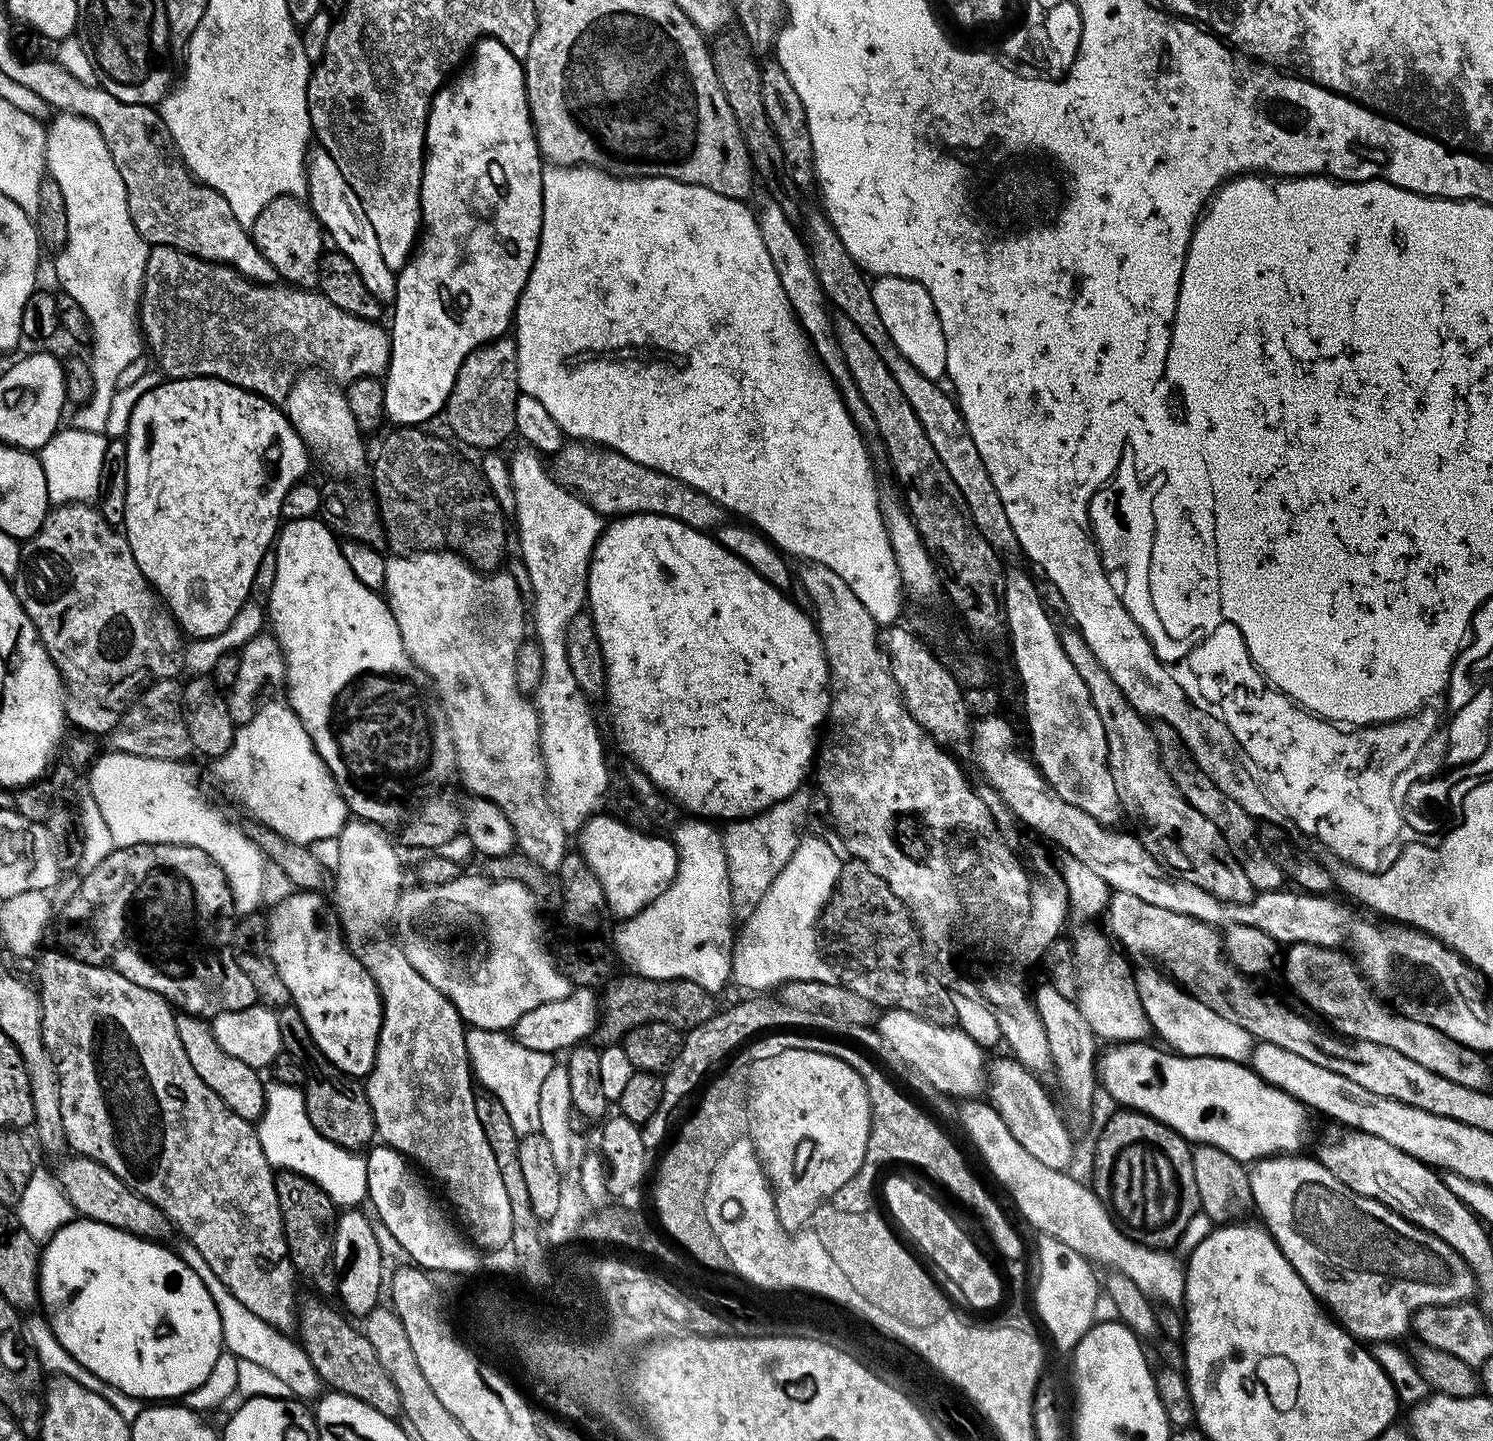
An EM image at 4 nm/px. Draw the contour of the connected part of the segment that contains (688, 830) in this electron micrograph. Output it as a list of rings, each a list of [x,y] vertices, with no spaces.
[[[707,818],[684,819],[681,819],[674,828],[676,854],[680,858],[680,865],[676,867],[676,877],[664,895],[650,909],[621,923],[624,925],[620,928],[620,944],[628,951],[628,956],[636,967],[633,969],[639,975],[648,976],[651,980],[698,982],[698,986],[716,994],[732,976],[732,947],[736,944],[736,928],[732,925],[734,905],[730,870],[726,866],[724,833]]]

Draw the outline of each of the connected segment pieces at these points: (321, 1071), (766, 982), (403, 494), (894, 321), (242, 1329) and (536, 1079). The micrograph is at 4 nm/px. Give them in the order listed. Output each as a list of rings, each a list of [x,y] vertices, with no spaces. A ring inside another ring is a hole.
[[[289,1002],[283,1008],[275,1009],[275,1014],[278,1018],[281,1049],[289,1052],[304,1067],[306,1073],[306,1083],[302,1088],[304,1105],[314,1130],[318,1130],[318,1134],[322,1134],[322,1138],[343,1148],[367,1149],[377,1139],[377,1134],[374,1114],[370,1110],[365,1085],[359,1079],[347,1076],[345,1072],[338,1070],[325,1058],[322,1050],[318,1050],[318,1046],[310,1038],[310,1030],[306,1030],[306,1022],[302,1022],[302,1014],[298,1014],[295,1004]]]
[[[805,835],[798,850],[790,854],[790,862],[782,866],[782,874],[774,878],[774,886],[762,898],[754,917],[752,937],[736,964],[736,976],[742,987],[749,988],[749,993],[763,993],[763,988],[776,990],[790,980],[833,979],[832,968],[820,953],[820,915],[825,915],[832,898],[841,863],[841,856],[830,850],[823,835]]]
[[[396,426],[391,430],[393,432],[381,442],[380,449],[374,452],[370,464],[370,488],[380,507],[388,548],[396,554],[447,550],[463,556],[473,568],[482,572],[497,571],[504,556],[504,543],[508,540],[508,532],[504,529],[506,515],[485,484],[484,477],[480,474],[471,476],[458,461],[443,456],[439,446],[424,433],[423,427]]]
[[[881,276],[871,281],[874,310],[886,326],[892,345],[922,374],[930,380],[943,381],[946,376],[946,334],[942,334],[942,322],[934,310],[934,298],[918,282],[901,276]]]
[[[183,1238],[178,1242],[174,1246],[176,1255],[186,1262],[186,1266],[189,1266],[198,1278],[201,1278],[202,1284],[209,1290],[218,1308],[225,1349],[239,1360],[257,1363],[258,1366],[272,1371],[273,1375],[277,1375],[286,1386],[289,1386],[293,1397],[300,1400],[315,1399],[321,1393],[322,1381],[303,1347],[293,1337],[278,1331],[277,1328],[263,1322],[262,1318],[247,1310],[246,1306],[242,1305],[242,1302],[239,1302],[238,1298],[235,1298],[234,1294],[231,1294],[230,1290],[219,1281],[218,1274],[207,1265],[206,1258],[199,1253],[196,1246]]]
[[[469,1027],[464,1033],[468,1062],[479,1087],[506,1108],[510,1123],[519,1137],[537,1131],[538,1092],[546,1074],[554,1065],[547,1052],[530,1050],[519,1044],[507,1031],[486,1032],[483,1028]]]

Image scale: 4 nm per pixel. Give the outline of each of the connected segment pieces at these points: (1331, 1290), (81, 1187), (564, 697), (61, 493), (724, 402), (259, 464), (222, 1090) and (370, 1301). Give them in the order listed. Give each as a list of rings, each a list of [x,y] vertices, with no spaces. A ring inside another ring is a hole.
[[[1281,1154],[1279,1156],[1270,1156],[1263,1160],[1255,1161],[1247,1169],[1250,1190],[1253,1192],[1254,1208],[1256,1212],[1260,1211],[1261,1218],[1259,1217],[1259,1219],[1262,1221],[1263,1227],[1268,1229],[1269,1234],[1272,1235],[1272,1240],[1280,1247],[1282,1254],[1290,1262],[1290,1266],[1294,1266],[1294,1270],[1302,1278],[1302,1282],[1306,1282],[1306,1286],[1315,1294],[1321,1305],[1335,1317],[1340,1327],[1347,1330],[1351,1336],[1356,1337],[1357,1341],[1399,1341],[1401,1339],[1399,1336],[1409,1335],[1412,1326],[1412,1315],[1419,1308],[1442,1306],[1443,1304],[1462,1304],[1471,1301],[1477,1295],[1476,1279],[1472,1276],[1472,1271],[1468,1269],[1467,1262],[1454,1249],[1446,1246],[1446,1242],[1442,1242],[1442,1238],[1438,1238],[1434,1234],[1414,1226],[1409,1220],[1402,1218],[1397,1212],[1391,1212],[1386,1205],[1378,1203],[1377,1200],[1354,1194],[1354,1190],[1342,1186],[1342,1182],[1338,1182],[1338,1178],[1334,1178],[1334,1174],[1330,1174],[1330,1170],[1326,1170],[1326,1166],[1322,1166],[1319,1160],[1311,1155],[1308,1155],[1309,1157],[1304,1155]]]
[[[72,1154],[69,1157],[69,1160],[61,1162],[60,1169],[55,1169],[54,1175],[73,1209],[83,1219],[102,1222],[106,1226],[114,1226],[123,1232],[132,1232],[153,1242],[167,1241],[167,1236],[173,1235],[174,1225],[166,1218],[161,1208],[154,1206],[154,1202],[130,1190],[130,1186],[126,1186],[118,1177],[110,1174],[106,1166],[85,1156]]]
[[[520,446],[513,456],[508,460],[508,468],[510,478],[513,480],[514,498],[517,499],[517,506],[514,513],[514,520],[516,520],[516,528],[520,531],[520,556],[524,559],[524,568],[528,574],[528,584],[532,590],[530,592],[530,624],[536,627],[534,639],[539,644],[544,658],[542,682],[538,686],[538,690],[534,694],[534,703],[536,711],[540,713],[540,721],[543,724],[542,732],[542,747],[544,749],[544,760],[548,765],[548,779],[550,781],[550,795],[556,805],[556,813],[560,815],[560,821],[564,827],[565,832],[569,834],[579,833],[580,829],[584,827],[585,822],[592,819],[601,811],[600,808],[604,804],[604,799],[608,796],[608,760],[604,757],[604,740],[600,737],[600,728],[596,725],[596,716],[592,713],[589,697],[585,696],[584,691],[578,686],[578,682],[574,680],[574,670],[570,668],[570,658],[566,656],[566,630],[570,626],[570,622],[575,616],[581,615],[582,609],[585,607],[588,599],[588,563],[592,560],[592,551],[598,542],[600,533],[604,531],[606,524],[602,519],[600,513],[595,512],[582,496],[576,495],[570,488],[565,488],[551,471],[544,469],[544,464],[540,460],[541,457],[537,455],[533,449],[527,446]]]
[[[64,426],[39,449],[42,470],[46,474],[48,499],[53,505],[86,504],[99,497],[98,478],[102,478],[102,458],[107,445],[108,440],[101,433]]]
[[[548,166],[548,167],[545,167],[545,169],[544,169],[544,173],[543,173],[543,174],[542,174],[542,230],[541,230],[541,231],[540,231],[540,245],[539,245],[539,246],[538,246],[538,250],[537,250],[537,251],[536,251],[536,257],[535,257],[535,258],[534,258],[534,266],[533,266],[533,267],[532,267],[532,269],[531,269],[531,270],[530,270],[530,278],[529,278],[529,279],[528,279],[528,281],[527,281],[527,282],[526,282],[526,286],[525,286],[525,287],[524,287],[524,289],[523,289],[523,290],[522,290],[522,294],[521,294],[521,295],[520,295],[520,301],[518,301],[518,302],[517,302],[517,304],[516,304],[516,314],[515,314],[515,317],[514,317],[514,332],[515,332],[515,328],[516,328],[516,333],[514,333],[514,339],[515,339],[515,341],[516,341],[516,349],[517,349],[517,350],[518,350],[518,382],[519,382],[519,383],[520,383],[520,390],[521,390],[521,393],[523,393],[523,395],[525,395],[525,396],[529,396],[529,397],[530,397],[530,398],[538,398],[538,402],[542,402],[542,406],[546,406],[546,411],[547,411],[547,412],[549,412],[549,413],[550,413],[550,415],[551,415],[551,416],[553,416],[553,417],[554,417],[554,422],[558,422],[558,426],[559,426],[559,427],[560,427],[560,429],[561,429],[561,430],[563,430],[563,431],[564,431],[564,434],[565,434],[565,437],[568,437],[568,438],[573,438],[573,439],[574,439],[574,440],[575,440],[575,441],[578,441],[578,442],[591,442],[591,443],[592,443],[592,444],[593,444],[593,445],[596,445],[596,446],[603,446],[603,447],[604,447],[604,448],[605,448],[605,449],[608,449],[608,450],[611,450],[611,451],[614,451],[614,452],[617,452],[617,453],[618,453],[618,454],[622,454],[622,455],[623,455],[623,456],[625,456],[625,457],[626,457],[626,458],[630,458],[630,462],[638,462],[638,463],[639,463],[639,464],[641,464],[641,465],[642,465],[642,466],[646,466],[646,467],[647,467],[647,468],[653,468],[653,469],[654,469],[654,470],[658,470],[658,471],[659,471],[659,472],[661,472],[661,473],[662,473],[662,474],[666,474],[666,475],[667,475],[667,476],[673,476],[673,477],[674,477],[674,478],[678,478],[678,479],[679,479],[679,480],[680,480],[680,481],[682,481],[682,483],[684,483],[684,484],[689,484],[689,485],[690,485],[690,487],[691,487],[691,488],[697,488],[697,490],[698,490],[698,491],[699,491],[699,492],[704,492],[704,493],[706,493],[706,494],[707,494],[707,496],[709,496],[709,498],[710,498],[710,499],[712,499],[712,501],[714,501],[714,503],[715,503],[715,504],[719,504],[719,505],[720,505],[720,507],[721,507],[721,508],[723,508],[723,509],[725,509],[725,510],[727,510],[727,511],[728,511],[728,512],[729,512],[729,513],[732,513],[732,512],[737,512],[737,514],[738,514],[738,515],[740,515],[740,516],[737,516],[737,517],[739,517],[739,519],[740,519],[740,520],[741,520],[741,521],[744,521],[744,522],[747,522],[747,523],[748,523],[748,524],[749,524],[749,525],[751,525],[751,527],[753,527],[753,528],[755,528],[755,529],[757,529],[757,530],[759,530],[759,531],[761,531],[761,532],[763,532],[763,533],[764,533],[764,535],[765,535],[765,536],[767,536],[767,537],[768,537],[768,539],[769,539],[769,540],[771,540],[771,541],[772,541],[772,543],[773,543],[773,544],[775,544],[775,545],[776,545],[776,547],[777,547],[777,548],[779,548],[779,549],[780,549],[780,550],[781,550],[781,551],[784,551],[784,552],[787,552],[787,550],[788,550],[788,551],[789,551],[789,552],[790,552],[790,553],[791,553],[791,554],[792,554],[792,555],[794,555],[794,556],[801,556],[801,557],[800,557],[800,558],[799,558],[799,559],[800,559],[800,560],[801,560],[801,561],[804,561],[804,562],[811,562],[811,563],[814,563],[814,564],[821,564],[821,565],[822,565],[822,566],[826,566],[826,567],[827,567],[827,568],[829,568],[829,569],[830,569],[830,570],[834,570],[834,574],[838,574],[838,578],[842,578],[842,582],[846,582],[846,586],[850,586],[850,590],[854,590],[854,595],[856,595],[856,596],[857,596],[857,597],[858,597],[858,602],[862,602],[862,606],[866,606],[866,610],[870,610],[870,618],[874,618],[874,622],[875,622],[875,623],[876,623],[876,624],[877,624],[877,626],[892,626],[892,625],[895,625],[895,624],[896,624],[896,623],[897,623],[897,621],[899,621],[899,620],[896,620],[896,619],[898,619],[898,618],[899,618],[899,616],[900,616],[900,606],[899,606],[899,604],[898,604],[898,600],[899,600],[899,598],[900,598],[900,596],[901,596],[901,597],[902,597],[902,585],[901,585],[901,582],[900,582],[900,578],[899,578],[899,575],[898,575],[898,573],[897,573],[897,571],[896,571],[896,563],[895,563],[895,562],[894,562],[894,550],[893,550],[893,549],[892,549],[892,547],[891,547],[891,546],[890,546],[890,538],[889,538],[889,537],[888,537],[888,535],[887,535],[887,534],[886,534],[886,526],[885,526],[885,525],[884,525],[884,510],[883,510],[883,507],[882,507],[882,499],[881,499],[881,500],[880,500],[880,496],[879,496],[879,494],[878,494],[878,493],[876,493],[876,482],[875,482],[875,480],[874,480],[874,479],[873,479],[873,478],[872,478],[872,466],[871,466],[871,464],[870,464],[870,463],[869,463],[869,462],[868,462],[868,450],[867,450],[867,448],[866,448],[866,447],[865,447],[865,446],[864,446],[864,440],[865,440],[865,437],[864,437],[864,436],[863,436],[863,435],[862,435],[862,433],[861,433],[861,431],[860,431],[860,429],[859,429],[859,428],[857,428],[857,427],[856,427],[856,424],[855,424],[855,422],[854,422],[854,421],[853,421],[853,420],[852,420],[852,415],[850,415],[850,413],[849,413],[849,412],[848,412],[848,409],[847,409],[847,408],[845,408],[845,407],[844,407],[844,402],[843,402],[843,400],[841,400],[841,399],[840,399],[840,396],[839,396],[839,392],[838,392],[838,391],[837,391],[837,389],[836,389],[836,388],[835,388],[835,385],[834,385],[834,384],[832,384],[832,382],[831,382],[831,377],[830,377],[830,376],[828,376],[828,374],[827,374],[827,373],[826,373],[826,372],[825,372],[825,370],[824,370],[824,368],[823,368],[823,367],[822,367],[822,365],[821,365],[821,363],[820,363],[820,361],[819,361],[819,360],[817,360],[817,359],[816,359],[816,354],[815,354],[815,352],[813,352],[813,350],[812,350],[812,347],[811,347],[811,345],[810,345],[810,342],[809,342],[809,340],[808,340],[808,338],[807,338],[807,337],[806,337],[806,336],[805,336],[805,335],[804,335],[804,332],[803,332],[803,329],[802,329],[802,328],[801,328],[801,326],[800,326],[800,321],[799,321],[799,320],[797,320],[797,319],[796,319],[796,314],[795,314],[795,312],[793,312],[793,311],[792,311],[792,307],[791,307],[791,306],[790,306],[790,302],[789,302],[789,301],[788,301],[788,299],[787,299],[787,298],[786,298],[786,290],[782,290],[782,282],[778,282],[778,274],[777,274],[777,273],[776,273],[776,271],[775,271],[775,270],[774,270],[774,262],[770,262],[770,254],[766,254],[766,245],[764,245],[764,244],[763,244],[763,242],[762,242],[762,234],[761,234],[761,233],[760,233],[760,227],[759,227],[759,226],[757,226],[757,224],[756,224],[756,216],[755,216],[755,215],[754,215],[754,212],[753,212],[753,209],[752,209],[752,212],[751,212],[751,210],[750,210],[750,209],[748,209],[748,208],[747,208],[747,207],[748,207],[748,206],[749,206],[749,205],[748,205],[748,204],[747,204],[747,203],[745,203],[745,201],[742,201],[742,200],[735,200],[735,199],[734,199],[734,198],[726,198],[726,197],[725,197],[725,196],[723,196],[723,195],[722,195],[722,194],[718,194],[718,193],[717,193],[717,192],[715,192],[715,191],[714,191],[714,190],[710,190],[710,189],[709,189],[709,188],[707,188],[707,187],[706,187],[706,186],[702,186],[702,185],[701,185],[701,184],[683,184],[683,183],[682,183],[682,182],[678,182],[678,181],[677,181],[677,180],[671,180],[671,179],[670,179],[670,178],[662,178],[662,177],[661,177],[661,176],[641,176],[641,177],[639,177],[639,178],[621,178],[621,177],[619,177],[619,176],[611,176],[611,175],[610,175],[610,173],[609,173],[609,172],[604,172],[604,171],[602,171],[602,169],[601,169],[601,168],[589,168],[589,167],[587,167],[587,166]]]
[[[191,376],[189,380],[168,378],[157,388],[150,390],[150,394],[142,394],[142,398],[138,398],[138,406],[134,406],[126,429],[126,514],[122,531],[128,537],[128,545],[134,554],[134,562],[138,562],[138,570],[142,570],[153,592],[164,601],[164,605],[180,625],[181,633],[198,640],[222,634],[222,630],[226,630],[230,622],[234,622],[234,614],[238,614],[238,610],[249,603],[253,595],[252,583],[254,573],[258,571],[258,562],[262,562],[262,554],[273,547],[282,524],[282,498],[286,498],[288,491],[307,477],[304,475],[308,472],[308,460],[310,464],[308,447],[288,421],[287,415],[275,403],[230,382],[212,380],[209,376]]]
[[[180,1014],[176,1017],[178,1038],[182,1038],[182,1050],[186,1050],[186,1058],[190,1058],[190,1066],[194,1066],[194,1074],[226,1102],[226,1106],[238,1118],[243,1120],[259,1121],[260,1113],[264,1107],[265,1081],[260,1081],[261,1073],[255,1068],[246,1066],[239,1058],[234,1058],[218,1046],[218,1040],[212,1034],[212,1027],[207,1019]]]
[[[344,1210],[337,1215],[330,1237],[332,1246],[332,1270],[336,1278],[336,1296],[344,1303],[345,1313],[353,1312],[357,1318],[367,1316],[370,1310],[374,1310],[381,1303],[380,1287],[385,1287],[386,1272],[384,1276],[384,1256],[380,1253],[380,1240],[372,1229],[373,1221],[360,1213],[360,1210]]]

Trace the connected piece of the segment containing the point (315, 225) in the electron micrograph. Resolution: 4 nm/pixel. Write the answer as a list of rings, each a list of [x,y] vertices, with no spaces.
[[[279,196],[274,198],[274,202],[266,202],[266,206],[262,206],[262,214],[254,218],[250,235],[262,258],[274,266],[281,281],[297,288],[316,288],[320,257],[326,251],[326,233],[301,197]]]

